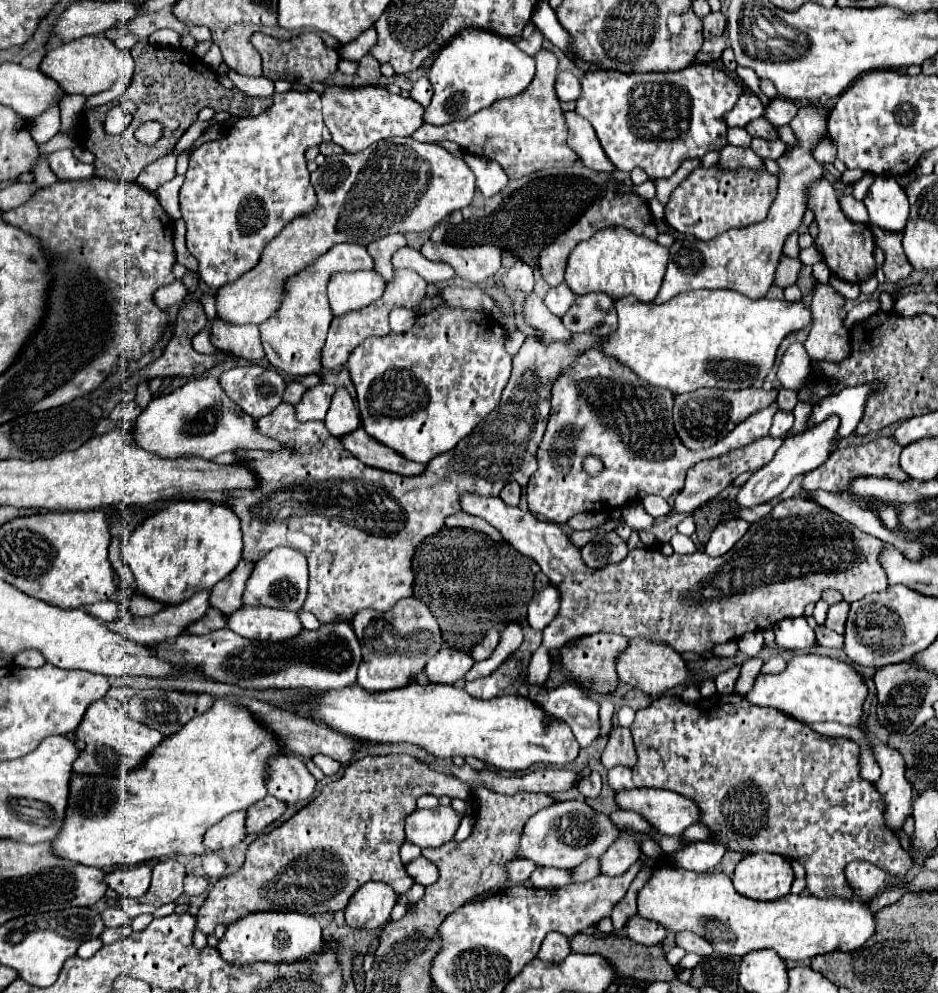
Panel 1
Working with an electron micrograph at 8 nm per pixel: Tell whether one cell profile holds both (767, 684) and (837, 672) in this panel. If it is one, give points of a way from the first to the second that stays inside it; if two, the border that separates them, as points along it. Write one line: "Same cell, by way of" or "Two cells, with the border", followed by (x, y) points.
Same cell, by way of (802, 688)

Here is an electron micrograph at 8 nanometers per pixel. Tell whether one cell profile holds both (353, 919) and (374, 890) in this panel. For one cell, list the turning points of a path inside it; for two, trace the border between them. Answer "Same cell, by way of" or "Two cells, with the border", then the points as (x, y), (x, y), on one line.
Same cell, by way of (363, 905)

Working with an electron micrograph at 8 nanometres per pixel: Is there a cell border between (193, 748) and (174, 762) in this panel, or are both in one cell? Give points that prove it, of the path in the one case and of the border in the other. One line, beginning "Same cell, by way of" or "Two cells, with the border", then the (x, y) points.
Same cell, by way of (184, 758)

